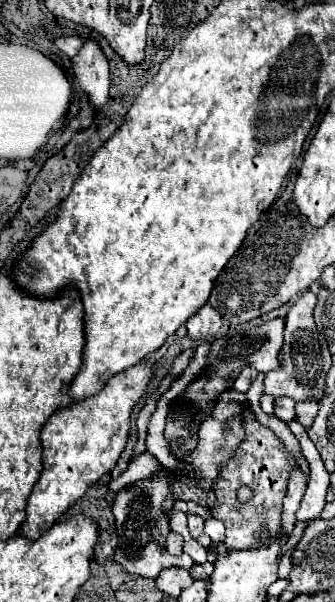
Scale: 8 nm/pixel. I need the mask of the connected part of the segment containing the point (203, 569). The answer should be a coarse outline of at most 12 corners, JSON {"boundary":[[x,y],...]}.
{"boundary":[[210,562],[195,564],[193,579],[208,579],[214,570]]}

